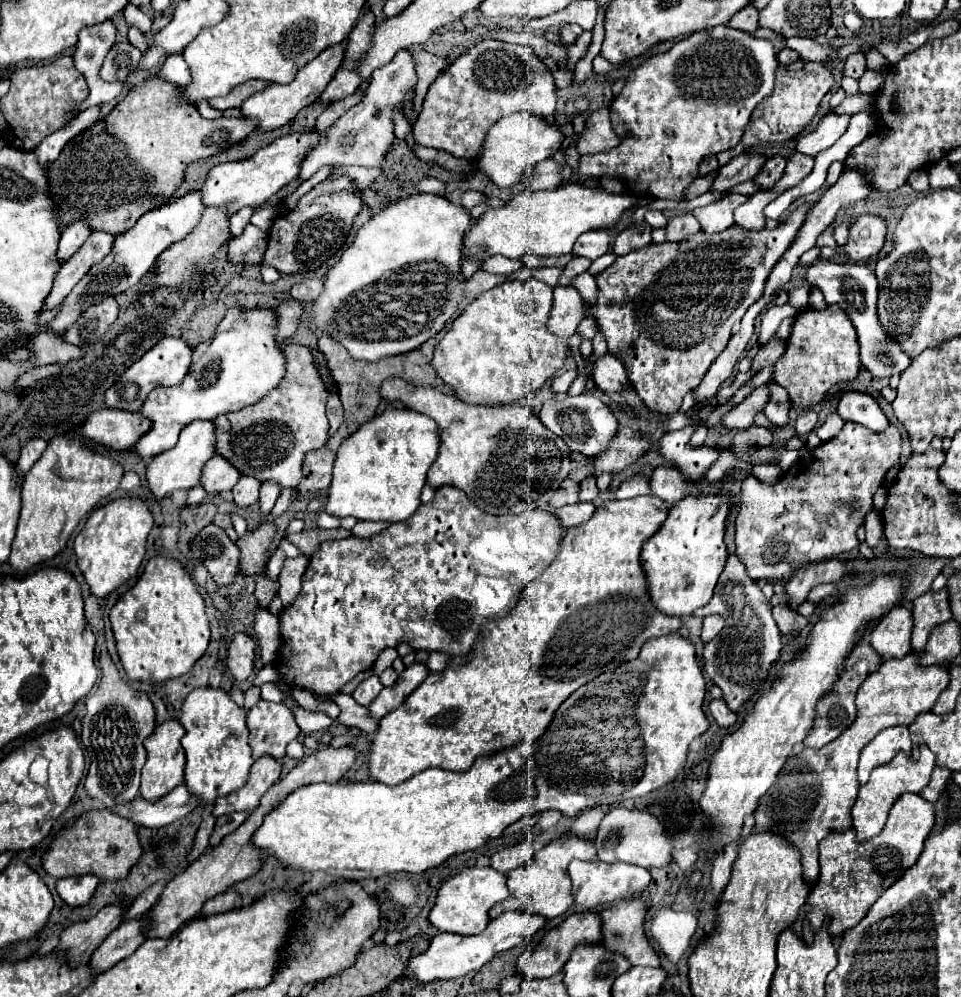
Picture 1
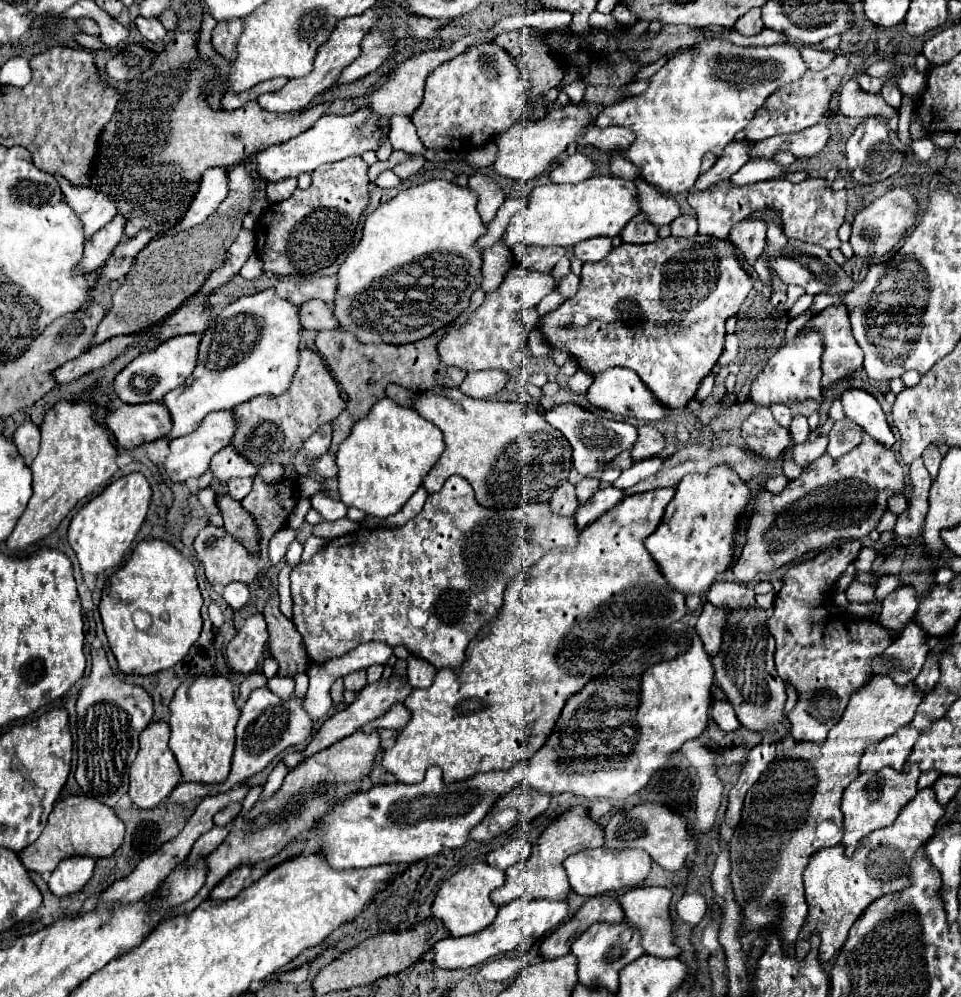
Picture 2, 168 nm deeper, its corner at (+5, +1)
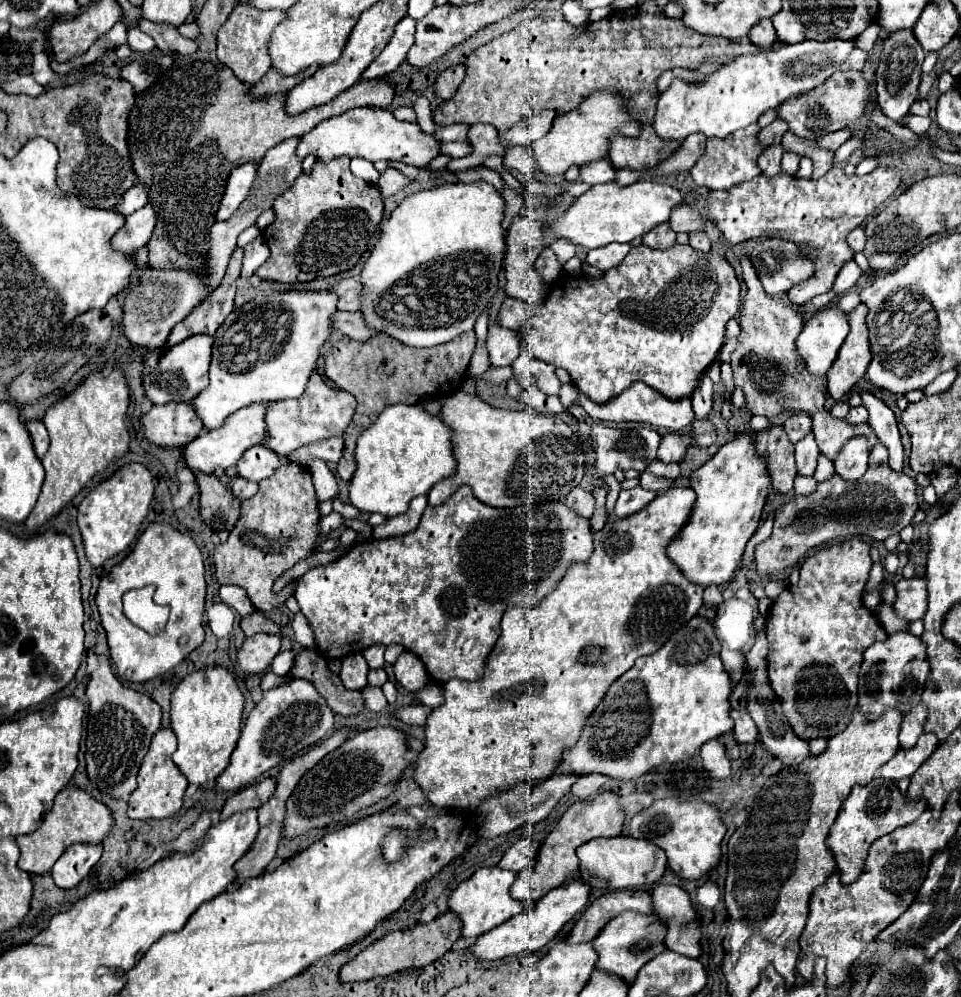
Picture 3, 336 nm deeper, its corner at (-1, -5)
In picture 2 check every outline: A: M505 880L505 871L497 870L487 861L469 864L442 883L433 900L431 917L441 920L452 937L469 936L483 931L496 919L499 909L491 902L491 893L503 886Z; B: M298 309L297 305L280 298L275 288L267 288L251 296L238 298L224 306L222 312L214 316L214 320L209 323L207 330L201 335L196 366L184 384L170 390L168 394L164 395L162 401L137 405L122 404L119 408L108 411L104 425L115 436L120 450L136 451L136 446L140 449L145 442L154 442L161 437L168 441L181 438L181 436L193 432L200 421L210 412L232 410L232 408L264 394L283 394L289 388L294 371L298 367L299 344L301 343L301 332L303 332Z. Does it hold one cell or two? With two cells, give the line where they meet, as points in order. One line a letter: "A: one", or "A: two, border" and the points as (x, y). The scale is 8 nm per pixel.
A: one
B: two, border (161, 401), (160, 403), (166, 409), (171, 422), (171, 427), (163, 437)

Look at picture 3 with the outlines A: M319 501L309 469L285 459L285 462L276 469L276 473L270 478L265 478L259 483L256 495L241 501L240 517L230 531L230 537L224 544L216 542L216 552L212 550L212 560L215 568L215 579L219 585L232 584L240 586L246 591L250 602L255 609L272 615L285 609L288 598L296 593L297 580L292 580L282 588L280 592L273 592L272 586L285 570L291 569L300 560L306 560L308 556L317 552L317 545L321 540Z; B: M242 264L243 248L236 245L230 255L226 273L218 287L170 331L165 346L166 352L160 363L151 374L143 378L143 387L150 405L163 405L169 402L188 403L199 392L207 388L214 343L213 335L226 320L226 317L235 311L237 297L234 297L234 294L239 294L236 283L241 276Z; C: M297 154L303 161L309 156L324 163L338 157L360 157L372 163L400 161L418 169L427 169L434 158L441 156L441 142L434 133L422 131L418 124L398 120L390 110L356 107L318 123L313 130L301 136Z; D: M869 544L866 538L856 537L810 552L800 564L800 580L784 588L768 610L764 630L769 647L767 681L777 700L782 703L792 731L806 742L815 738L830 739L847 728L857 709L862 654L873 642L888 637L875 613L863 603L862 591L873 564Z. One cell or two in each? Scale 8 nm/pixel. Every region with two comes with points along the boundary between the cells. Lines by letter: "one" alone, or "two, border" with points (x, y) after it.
A: one
B: two, border (212, 336), (206, 333), (194, 334), (166, 349)
C: one
D: one

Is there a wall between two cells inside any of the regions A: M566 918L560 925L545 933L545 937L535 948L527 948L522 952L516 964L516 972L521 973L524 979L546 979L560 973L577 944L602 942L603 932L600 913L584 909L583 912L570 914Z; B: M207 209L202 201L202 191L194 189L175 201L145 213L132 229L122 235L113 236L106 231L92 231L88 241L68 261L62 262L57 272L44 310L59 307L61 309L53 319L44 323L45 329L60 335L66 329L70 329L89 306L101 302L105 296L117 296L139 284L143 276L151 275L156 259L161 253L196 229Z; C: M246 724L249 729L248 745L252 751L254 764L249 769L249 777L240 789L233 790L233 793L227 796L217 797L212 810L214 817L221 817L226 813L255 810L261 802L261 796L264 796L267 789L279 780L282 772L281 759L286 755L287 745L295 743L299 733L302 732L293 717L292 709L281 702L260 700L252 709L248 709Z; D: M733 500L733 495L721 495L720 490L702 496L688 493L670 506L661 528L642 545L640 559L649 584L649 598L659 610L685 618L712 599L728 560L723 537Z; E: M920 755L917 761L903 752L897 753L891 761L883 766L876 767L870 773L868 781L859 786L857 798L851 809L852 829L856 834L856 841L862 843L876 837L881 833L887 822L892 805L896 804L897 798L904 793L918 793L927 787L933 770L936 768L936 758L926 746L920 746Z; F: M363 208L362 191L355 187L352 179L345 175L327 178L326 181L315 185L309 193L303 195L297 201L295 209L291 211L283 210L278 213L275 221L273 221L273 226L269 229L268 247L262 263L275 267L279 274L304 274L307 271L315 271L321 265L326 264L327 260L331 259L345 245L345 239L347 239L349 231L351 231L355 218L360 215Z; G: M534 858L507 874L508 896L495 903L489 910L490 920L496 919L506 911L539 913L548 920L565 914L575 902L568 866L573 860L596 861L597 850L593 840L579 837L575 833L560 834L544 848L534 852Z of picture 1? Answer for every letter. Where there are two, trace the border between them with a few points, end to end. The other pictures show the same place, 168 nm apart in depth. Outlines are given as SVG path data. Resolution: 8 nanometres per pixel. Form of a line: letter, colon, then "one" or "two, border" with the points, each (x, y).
A: one
B: two, border (116, 236), (109, 252), (76, 283), (61, 302), (61, 308)
C: two, border (254, 760), (262, 755), (268, 755), (280, 760)
D: one
E: one
F: one
G: one

